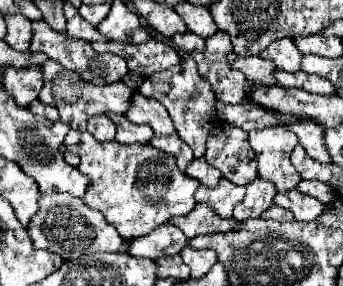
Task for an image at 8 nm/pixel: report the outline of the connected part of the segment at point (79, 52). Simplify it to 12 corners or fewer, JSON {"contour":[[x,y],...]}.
{"contour":[[33,22],[31,52],[43,52],[91,84],[119,82],[127,62],[89,42]]}

